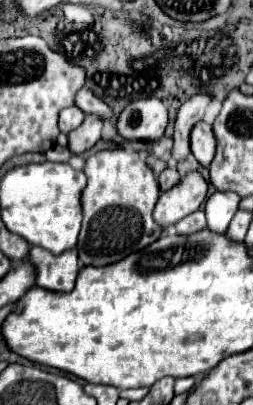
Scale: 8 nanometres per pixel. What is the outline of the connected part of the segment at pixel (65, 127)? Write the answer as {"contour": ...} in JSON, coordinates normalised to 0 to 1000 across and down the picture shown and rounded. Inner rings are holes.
{"contour":[[[261,264],[237,274],[237,323],[245,328],[277,328],[285,319],[300,319],[316,304],[332,299],[332,279],[308,264]]]}

